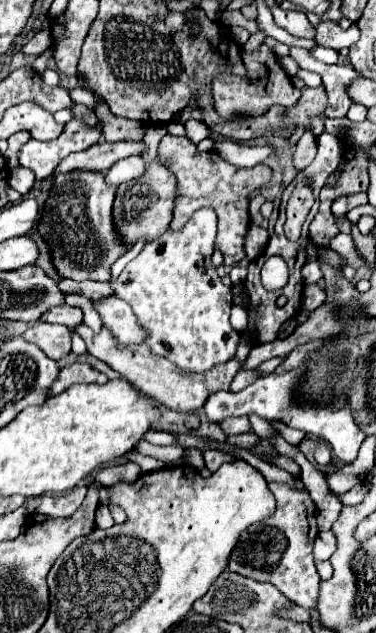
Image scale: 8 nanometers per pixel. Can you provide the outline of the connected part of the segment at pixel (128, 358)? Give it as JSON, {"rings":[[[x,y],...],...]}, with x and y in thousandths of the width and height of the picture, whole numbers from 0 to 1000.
{"rings":[[[207,513],[202,517],[202,526],[229,539],[229,548],[234,548],[234,558],[250,561],[255,567],[271,567],[282,570],[303,586],[314,586],[335,602],[346,602],[362,615],[372,615],[378,621],[394,621],[404,630],[426,633],[431,640],[463,646],[463,649],[479,649],[479,652],[511,652],[511,649],[527,649],[543,643],[543,633],[553,633],[553,627],[585,615],[612,615],[612,605],[622,599],[622,592],[644,583],[660,558],[665,558],[665,542],[654,532],[644,532],[638,545],[633,545],[633,555],[628,555],[628,564],[606,573],[590,573],[548,589],[500,589],[500,586],[484,586],[473,583],[468,577],[457,577],[447,567],[436,564],[415,564],[399,558],[399,551],[388,545],[319,545],[287,520],[271,520],[266,529],[250,529],[245,520],[234,513]]]}

